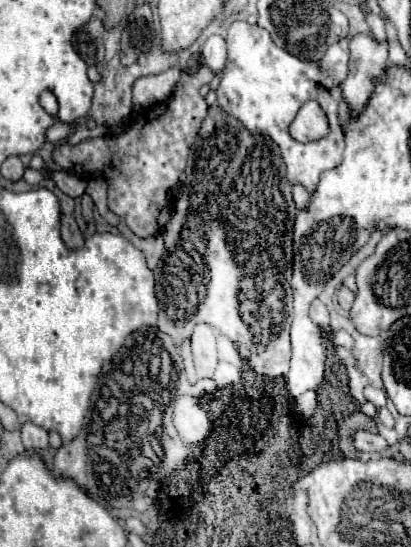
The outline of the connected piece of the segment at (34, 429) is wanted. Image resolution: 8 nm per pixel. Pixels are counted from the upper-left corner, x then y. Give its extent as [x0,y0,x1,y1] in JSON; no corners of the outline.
[21,421,49,451]

